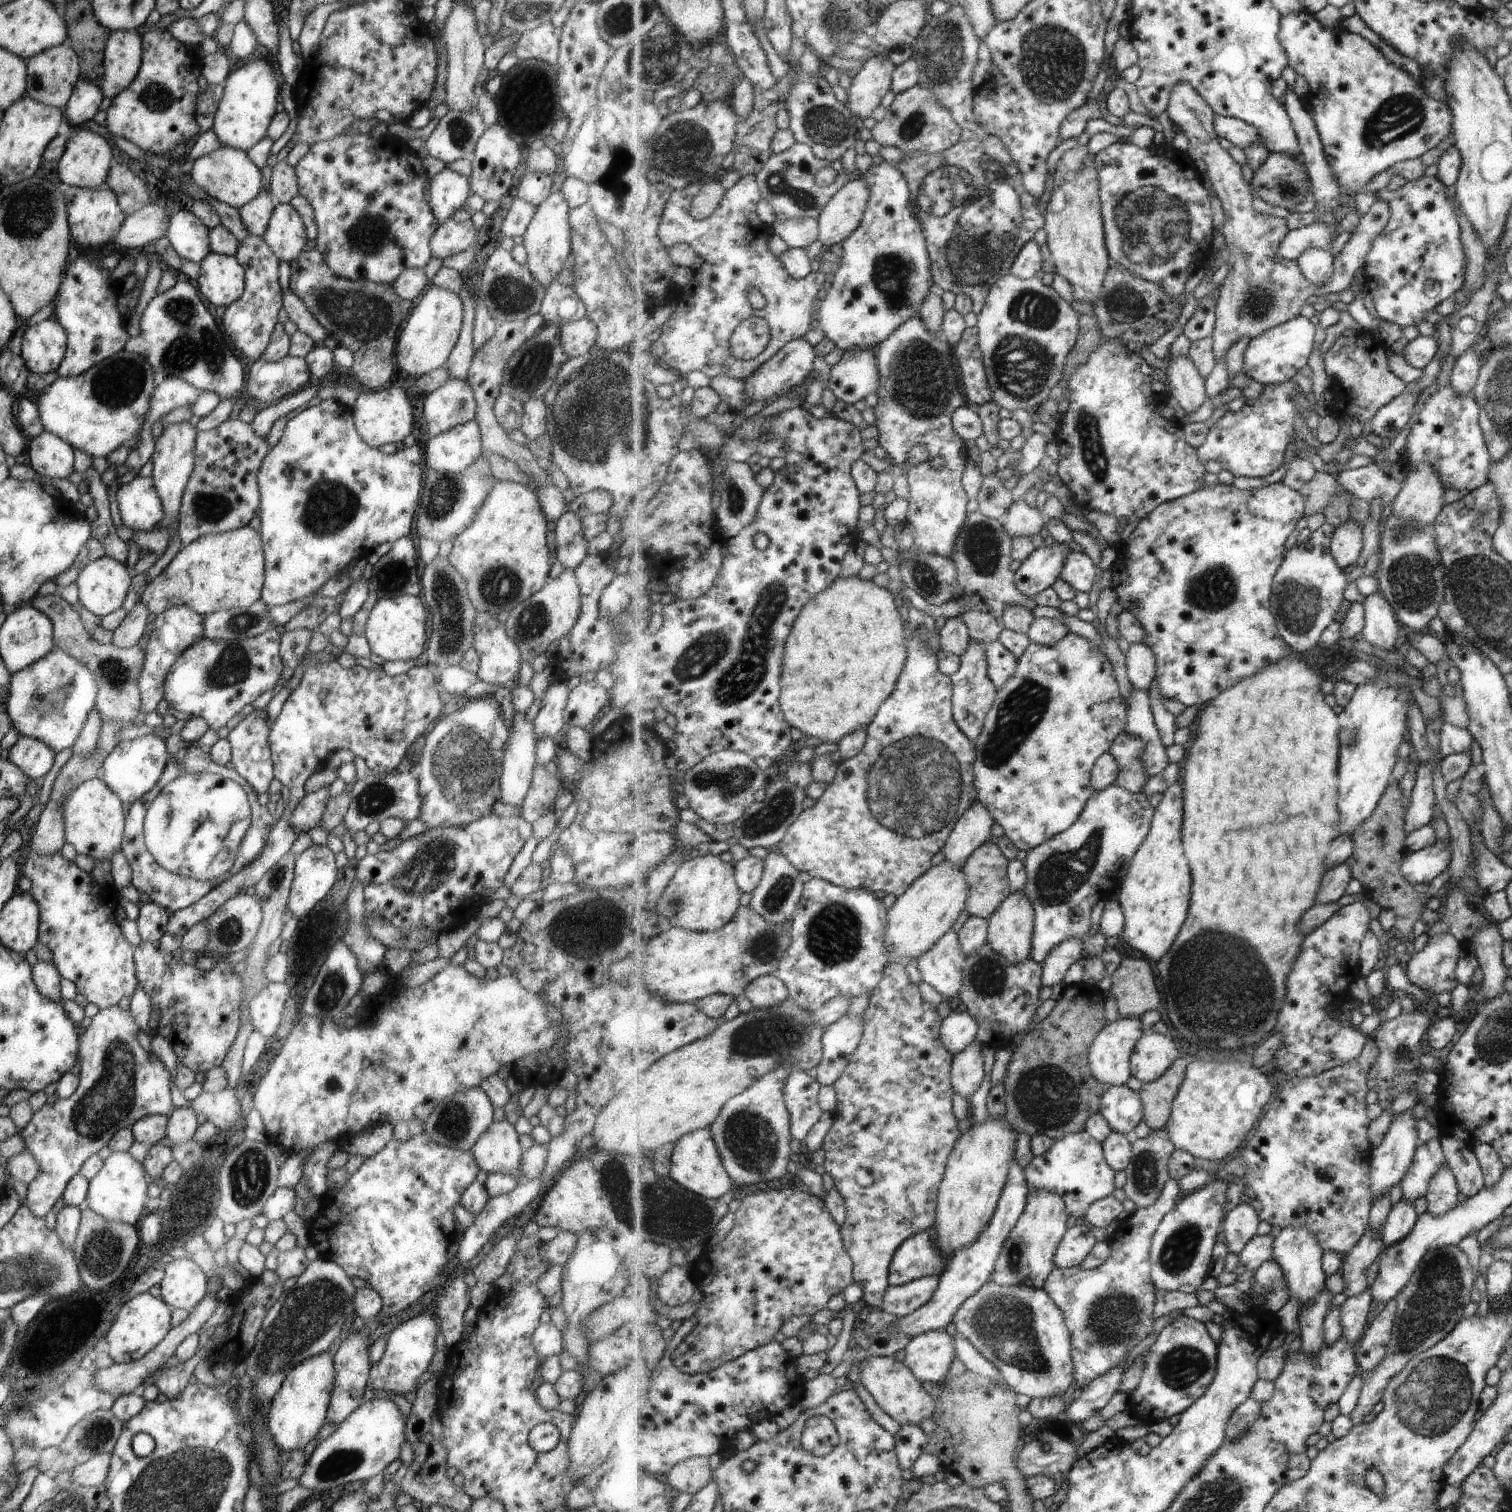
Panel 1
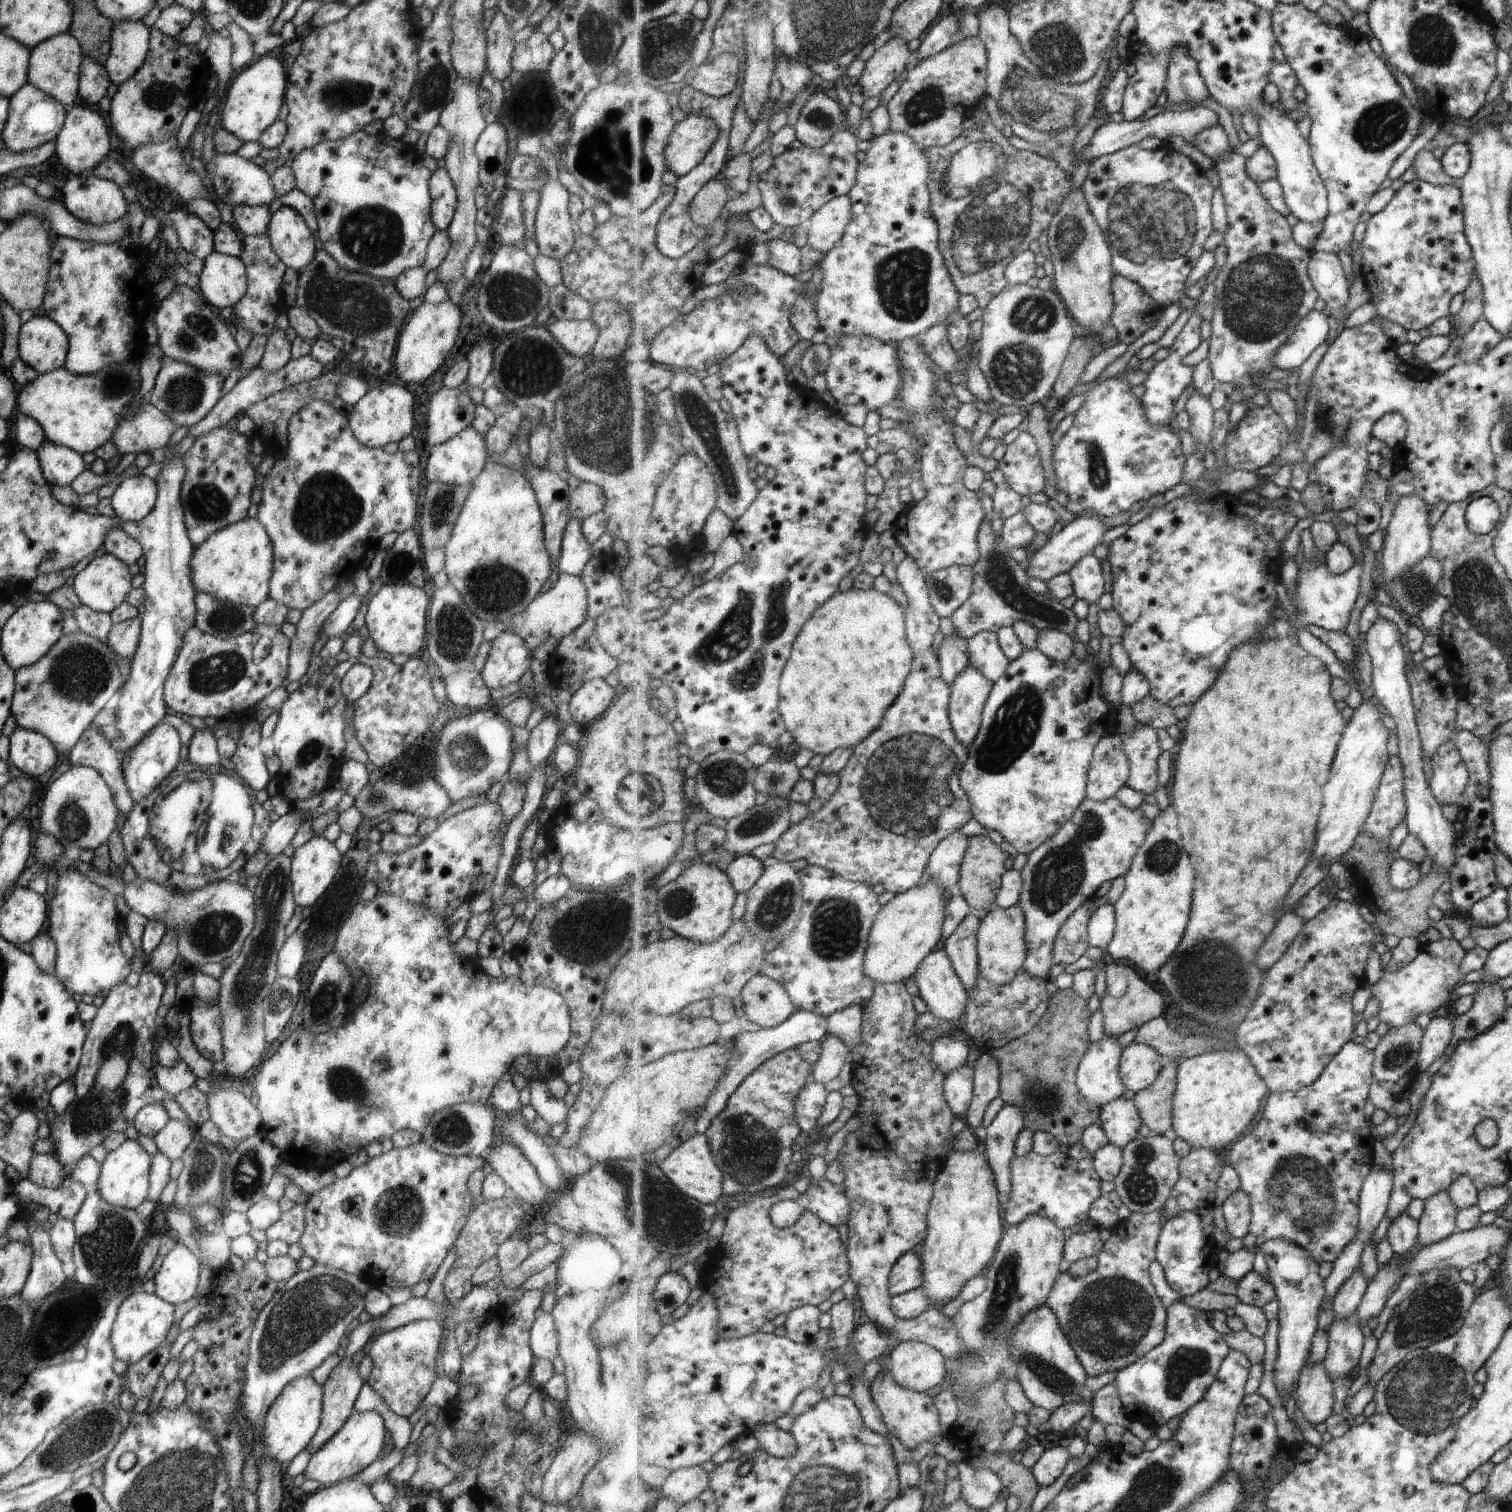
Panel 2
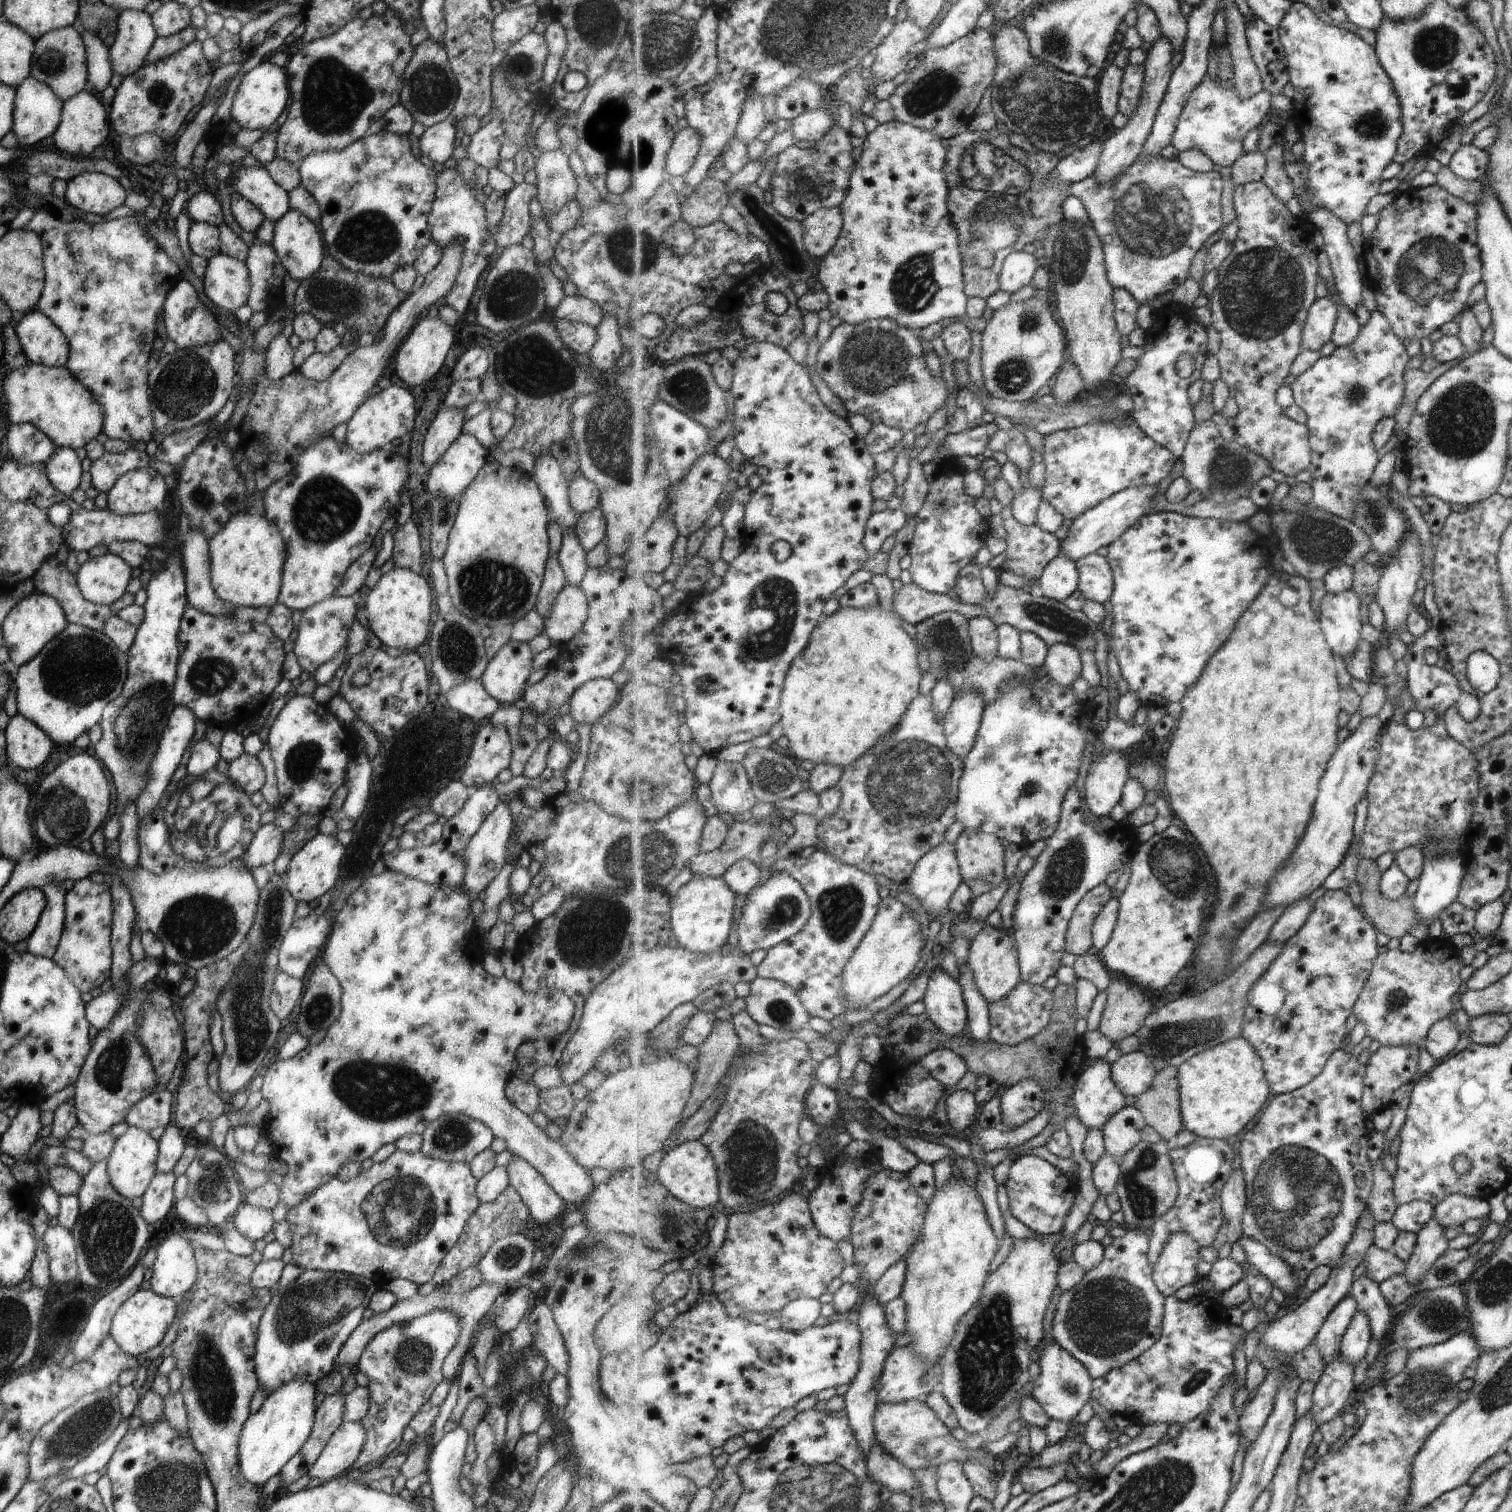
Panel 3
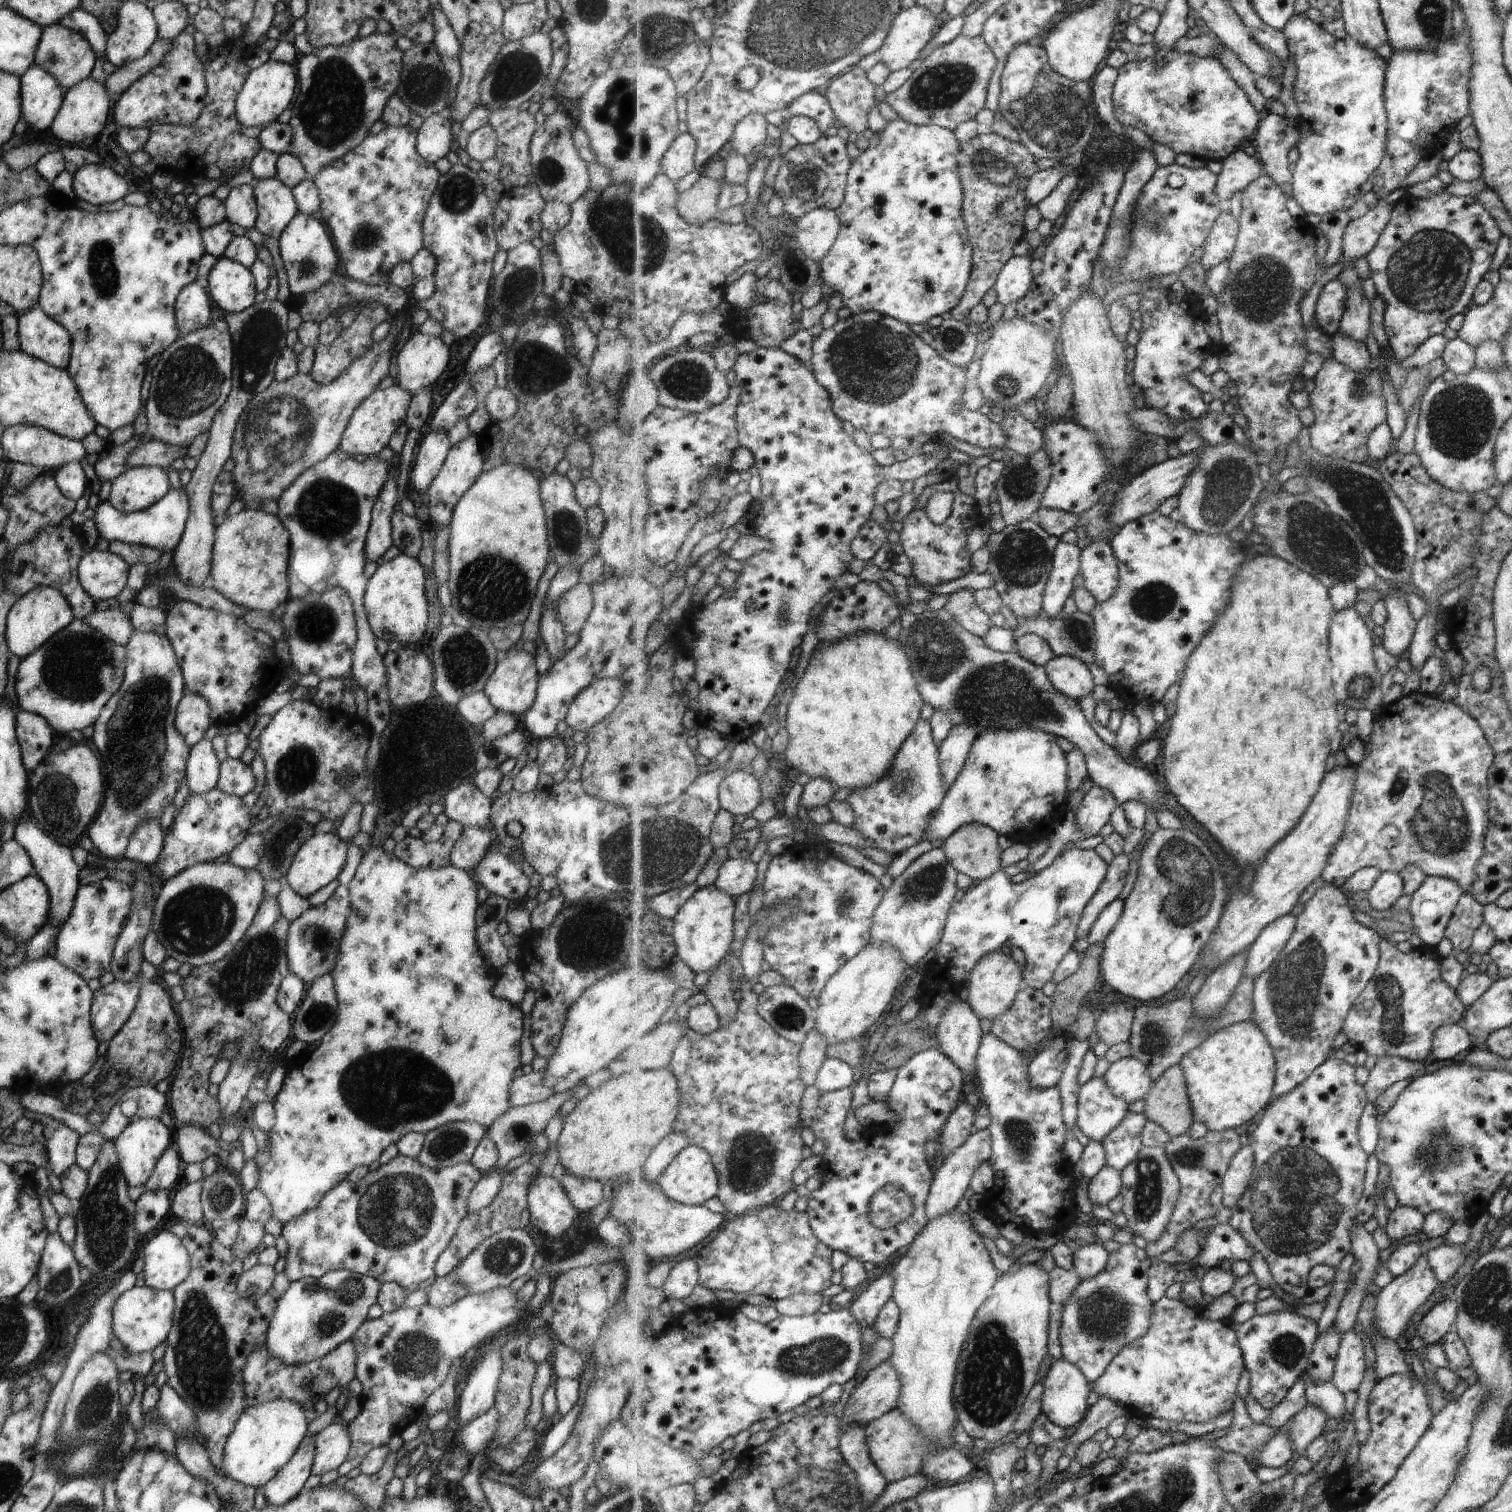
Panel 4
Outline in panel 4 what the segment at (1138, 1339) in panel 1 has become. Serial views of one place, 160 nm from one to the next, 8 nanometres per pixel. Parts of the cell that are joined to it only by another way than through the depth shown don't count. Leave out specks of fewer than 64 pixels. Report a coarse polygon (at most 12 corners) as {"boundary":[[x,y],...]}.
{"boundary":[[1123,1244],[1065,1304],[1063,1357],[1090,1384],[1150,1332],[1145,1249]]}

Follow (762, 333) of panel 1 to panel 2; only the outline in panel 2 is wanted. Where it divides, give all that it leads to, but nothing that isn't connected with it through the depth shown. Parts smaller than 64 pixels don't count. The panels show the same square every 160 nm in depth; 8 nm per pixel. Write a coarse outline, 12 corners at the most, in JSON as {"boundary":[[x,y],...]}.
{"boundary":[[761,333],[721,365],[775,478],[735,563],[594,633],[691,762],[778,752],[780,683],[870,529],[864,427]]}

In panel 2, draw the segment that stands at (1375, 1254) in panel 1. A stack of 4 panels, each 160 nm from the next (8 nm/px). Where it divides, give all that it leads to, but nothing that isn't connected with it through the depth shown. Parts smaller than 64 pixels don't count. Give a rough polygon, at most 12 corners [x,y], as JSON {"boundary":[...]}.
{"boundary":[[1359,1265],[1332,1300],[1333,1321],[1357,1312],[1370,1280]]}

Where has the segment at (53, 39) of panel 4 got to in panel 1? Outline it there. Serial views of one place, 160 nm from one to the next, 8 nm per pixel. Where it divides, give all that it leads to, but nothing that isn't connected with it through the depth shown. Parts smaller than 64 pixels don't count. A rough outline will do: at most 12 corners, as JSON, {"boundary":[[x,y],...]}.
{"boundary":[[63,42],[26,61],[25,94],[63,108],[79,76]]}

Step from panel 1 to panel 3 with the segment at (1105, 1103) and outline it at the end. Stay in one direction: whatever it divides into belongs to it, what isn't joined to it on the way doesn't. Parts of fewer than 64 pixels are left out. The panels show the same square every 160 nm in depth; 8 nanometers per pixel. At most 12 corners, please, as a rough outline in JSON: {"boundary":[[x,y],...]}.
{"boundary":[[1126,1106],[1102,1130],[1119,1159],[1142,1141],[1146,1117]]}

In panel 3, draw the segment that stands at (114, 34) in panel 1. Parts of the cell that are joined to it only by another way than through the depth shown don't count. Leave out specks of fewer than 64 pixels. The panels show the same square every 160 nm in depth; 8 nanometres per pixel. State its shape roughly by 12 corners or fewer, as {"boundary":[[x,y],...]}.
{"boundary":[[122,10],[108,46],[112,72],[143,65],[158,36],[144,10]]}

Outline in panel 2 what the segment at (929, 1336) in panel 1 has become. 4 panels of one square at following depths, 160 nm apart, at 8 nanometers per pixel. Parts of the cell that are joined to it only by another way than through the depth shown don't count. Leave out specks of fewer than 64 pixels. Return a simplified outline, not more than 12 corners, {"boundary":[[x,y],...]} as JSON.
{"boundary":[[905,1341],[889,1354],[899,1384],[924,1393],[947,1380],[949,1361]]}

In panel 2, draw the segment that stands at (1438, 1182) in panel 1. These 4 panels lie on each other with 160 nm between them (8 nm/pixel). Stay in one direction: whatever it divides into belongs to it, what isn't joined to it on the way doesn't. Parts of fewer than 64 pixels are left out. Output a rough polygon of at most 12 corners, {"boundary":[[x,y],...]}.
{"boundary":[[1446,1190],[1425,1199],[1419,1242],[1455,1232],[1456,1211]]}

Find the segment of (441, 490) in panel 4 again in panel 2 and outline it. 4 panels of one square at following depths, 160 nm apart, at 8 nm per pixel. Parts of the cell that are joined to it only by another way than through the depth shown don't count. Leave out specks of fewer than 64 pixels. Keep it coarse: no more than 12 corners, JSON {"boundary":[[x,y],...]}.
{"boundary":[[470,426],[430,447],[428,482],[471,482],[487,459]]}

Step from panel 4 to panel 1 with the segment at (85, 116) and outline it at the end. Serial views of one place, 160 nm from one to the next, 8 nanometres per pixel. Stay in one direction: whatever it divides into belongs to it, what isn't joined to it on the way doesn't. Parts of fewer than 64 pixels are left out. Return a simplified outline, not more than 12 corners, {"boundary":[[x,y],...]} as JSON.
{"boundary":[[73,129],[58,160],[69,187],[103,186],[111,148],[88,129]]}

